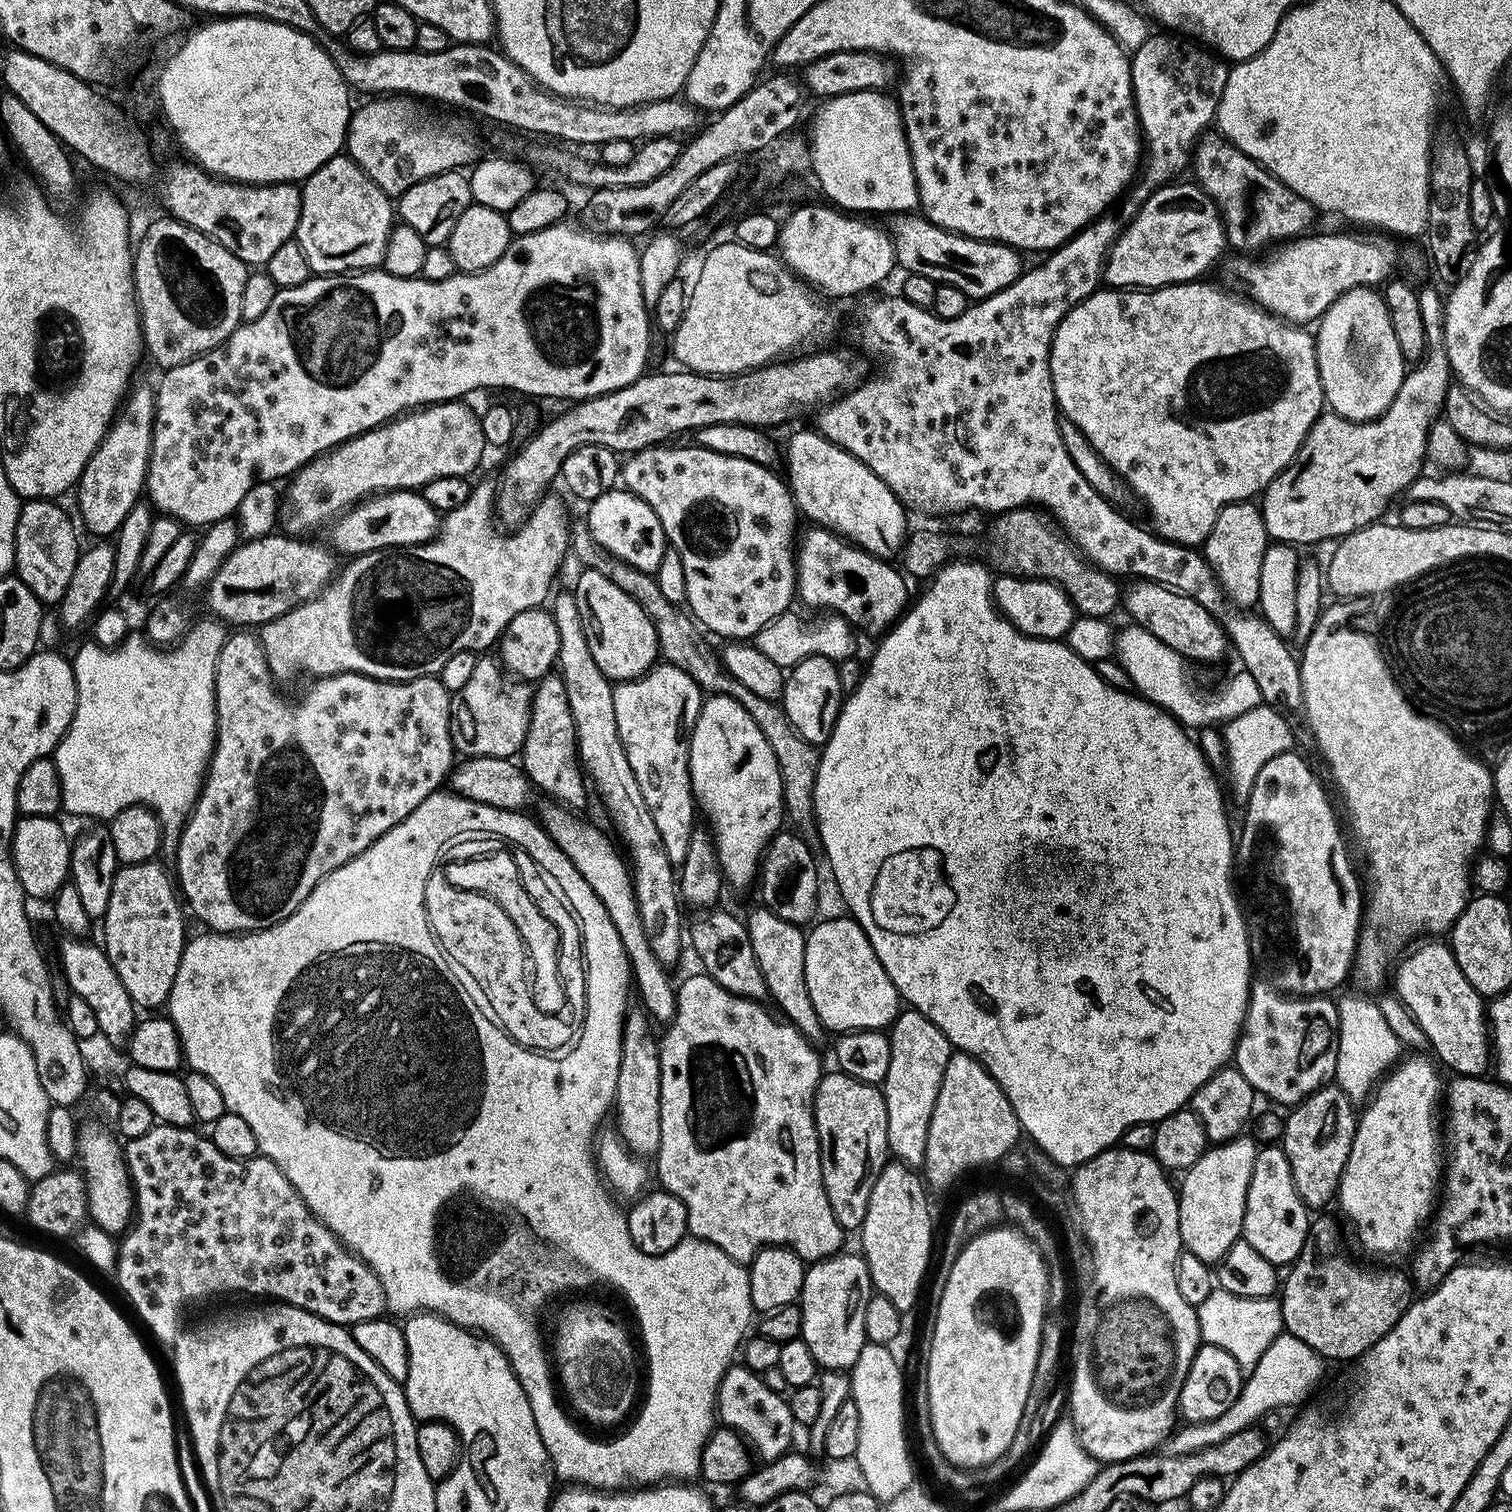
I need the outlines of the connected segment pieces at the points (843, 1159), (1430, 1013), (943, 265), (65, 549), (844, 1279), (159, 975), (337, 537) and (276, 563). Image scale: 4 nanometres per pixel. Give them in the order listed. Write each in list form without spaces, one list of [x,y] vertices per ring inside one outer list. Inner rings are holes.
[[[839,1070],[831,1071],[825,1071],[820,1077],[814,1109],[816,1133],[820,1143],[822,1182],[826,1190],[826,1198],[830,1198],[830,1210],[834,1210],[834,1218],[841,1229],[859,1230],[866,1218],[866,1206],[870,1206],[870,1190],[874,1190],[874,1182],[878,1174],[882,1174],[884,1165],[890,1160],[886,1102],[883,1091],[877,1085],[858,1082],[858,1078],[850,1078]]]
[[[1436,938],[1429,940],[1432,940],[1429,944],[1417,943],[1411,951],[1399,957],[1394,968],[1394,995],[1408,1007],[1412,1019],[1422,1030],[1427,1045],[1436,1051],[1435,1059],[1445,1069],[1448,1067],[1456,1076],[1484,1076],[1487,1068],[1488,1071],[1490,1068],[1490,1024],[1486,1019],[1485,997],[1480,996],[1478,990],[1470,986],[1470,982],[1466,982],[1466,974],[1462,974],[1451,947],[1447,943],[1439,944],[1436,941],[1439,939]]]
[[[896,214],[891,220],[890,235],[897,265],[914,275],[925,275],[937,285],[954,286],[973,301],[998,294],[998,290],[1010,286],[1022,275],[1021,253],[1007,244],[949,232],[920,214]]]
[[[52,498],[28,500],[21,503],[18,522],[16,523],[16,563],[14,572],[22,582],[33,591],[44,606],[59,605],[66,594],[66,586],[70,586],[70,578],[74,575],[74,566],[82,551],[82,543],[76,537],[76,528],[72,520],[59,508],[57,501]]]
[[[833,1254],[817,1260],[804,1273],[798,1305],[801,1312],[799,1339],[810,1346],[817,1365],[824,1370],[850,1370],[866,1343],[862,1305],[873,1295],[868,1263],[863,1255]]]
[[[160,862],[123,865],[114,878],[110,906],[106,906],[102,921],[102,949],[122,980],[126,993],[140,1010],[156,1008],[159,1004],[161,1007],[167,1001],[184,953],[185,909],[170,872],[169,876]]]
[[[419,491],[385,492],[361,500],[359,504],[347,509],[331,525],[331,547],[337,553],[345,552],[345,557],[348,558],[363,556],[366,552],[414,548],[418,544],[426,544],[436,539],[441,523],[441,513],[437,512],[434,506],[430,506]]]
[[[269,534],[247,542],[240,542],[231,554],[222,562],[212,580],[206,585],[208,608],[215,619],[231,626],[263,626],[274,618],[286,614],[292,608],[312,600],[328,587],[337,571],[337,557],[327,547],[319,548],[316,544],[307,544],[304,540],[291,540],[288,536]]]

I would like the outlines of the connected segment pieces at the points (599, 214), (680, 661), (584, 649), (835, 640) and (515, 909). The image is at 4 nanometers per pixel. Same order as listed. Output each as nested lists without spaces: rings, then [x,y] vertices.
[[[788,74],[776,75],[780,76],[770,77],[768,84],[763,82],[753,84],[749,92],[738,98],[738,102],[734,102],[734,106],[725,108],[719,113],[713,119],[716,121],[705,132],[697,131],[691,137],[693,140],[681,147],[680,153],[674,158],[674,166],[670,166],[670,170],[662,170],[662,174],[658,174],[654,182],[638,186],[595,189],[589,195],[592,197],[584,208],[583,223],[591,231],[609,236],[637,238],[636,236],[642,235],[643,232],[651,233],[652,226],[667,213],[671,203],[700,174],[724,160],[744,158],[747,152],[760,152],[763,148],[771,149],[777,141],[787,137],[800,116],[805,93],[802,91],[799,79],[791,80],[788,77],[791,75]]]
[[[580,522],[577,528],[571,529],[570,552],[573,557],[576,555],[580,566],[598,569],[603,576],[610,578],[610,582],[614,582],[614,586],[618,586],[618,590],[626,590],[626,594],[630,594],[630,598],[634,598],[634,602],[638,602],[638,606],[642,606],[642,610],[646,610],[650,622],[656,627],[656,637],[660,643],[659,655],[667,663],[673,664],[675,668],[681,668],[683,672],[688,672],[690,678],[694,678],[696,685],[705,693],[734,698],[748,711],[750,718],[754,718],[754,722],[758,722],[758,730],[762,730],[762,734],[766,734],[766,742],[770,742],[770,746],[778,758],[778,766],[784,779],[784,798],[787,811],[791,815],[793,812],[800,820],[806,819],[807,816],[809,819],[809,809],[812,807],[812,784],[816,780],[813,749],[805,740],[801,740],[797,736],[796,731],[786,718],[783,707],[777,703],[776,705],[771,704],[774,702],[769,697],[758,697],[725,671],[722,667],[721,657],[716,652],[712,653],[708,649],[707,642],[696,633],[698,625],[695,619],[681,605],[672,604],[662,594],[655,575],[651,571],[642,572],[644,570],[641,567],[629,564],[626,560],[617,560],[603,550],[598,551],[596,539],[593,538],[587,523]]]
[[[571,591],[558,592],[551,597],[550,611],[558,626],[558,673],[564,679],[570,714],[573,715],[576,727],[579,762],[587,779],[596,783],[596,792],[604,799],[604,804],[628,847],[626,856],[630,861],[632,889],[636,892],[636,909],[640,912],[650,950],[654,952],[654,958],[658,958],[658,962],[671,966],[680,960],[680,936],[682,940],[682,901],[678,891],[678,876],[666,854],[662,834],[658,834],[658,826],[654,826],[654,818],[646,806],[646,798],[642,798],[642,790],[634,778],[634,770],[630,770],[630,762],[620,741],[618,724],[614,718],[613,681],[604,676],[602,670],[598,670],[598,662],[594,662],[590,654],[575,595]]]
[[[788,610],[783,611],[760,628],[752,639],[753,645],[783,670],[790,670],[798,661],[810,656],[826,657],[834,662],[849,659],[855,653],[853,627],[843,616],[834,614],[826,618],[824,622],[810,624]]]
[[[492,852],[489,856],[472,856],[469,860],[452,860],[445,866],[442,876],[450,882],[450,886],[489,896],[494,902],[498,902],[498,906],[502,906],[502,910],[506,910],[510,922],[514,922],[514,926],[522,938],[525,952],[528,953],[534,1006],[538,1006],[538,1010],[551,1016],[563,1013],[564,984],[560,981],[560,932],[544,917],[543,910],[532,901],[532,896],[528,893],[523,878],[520,877],[520,868],[516,865],[515,858],[508,852]]]

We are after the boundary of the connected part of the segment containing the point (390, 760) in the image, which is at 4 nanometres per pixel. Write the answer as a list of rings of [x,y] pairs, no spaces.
[[[236,630],[227,637],[218,654],[216,667],[216,743],[212,750],[212,759],[204,774],[204,783],[196,803],[184,822],[180,839],[174,845],[176,851],[176,872],[178,888],[187,907],[204,923],[205,929],[214,932],[255,932],[258,928],[268,928],[290,914],[299,910],[301,902],[322,882],[322,878],[338,870],[346,862],[362,854],[371,844],[378,842],[386,830],[398,826],[402,818],[414,814],[422,802],[433,792],[441,791],[443,782],[454,767],[454,749],[450,730],[450,693],[436,676],[423,676],[407,682],[375,680],[361,676],[358,672],[340,672],[336,676],[321,676],[316,684],[297,704],[283,700],[276,693],[277,685],[268,671],[268,662],[260,641],[251,631]]]

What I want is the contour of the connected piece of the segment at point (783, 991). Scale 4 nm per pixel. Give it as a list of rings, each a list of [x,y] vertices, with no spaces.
[[[759,906],[753,910],[749,916],[746,916],[748,925],[748,933],[750,934],[750,942],[754,946],[754,956],[758,958],[758,966],[762,970],[762,976],[766,978],[766,986],[768,987],[768,996],[773,1000],[780,1009],[779,1015],[787,1020],[789,1024],[793,1024],[795,1028],[803,1034],[805,1038],[815,1041],[816,1031],[821,1031],[822,1025],[818,1014],[814,1010],[814,1002],[810,1002],[810,990],[806,990],[806,932],[801,925],[791,924],[782,918],[778,918],[778,914],[774,914],[771,908],[767,906]]]

